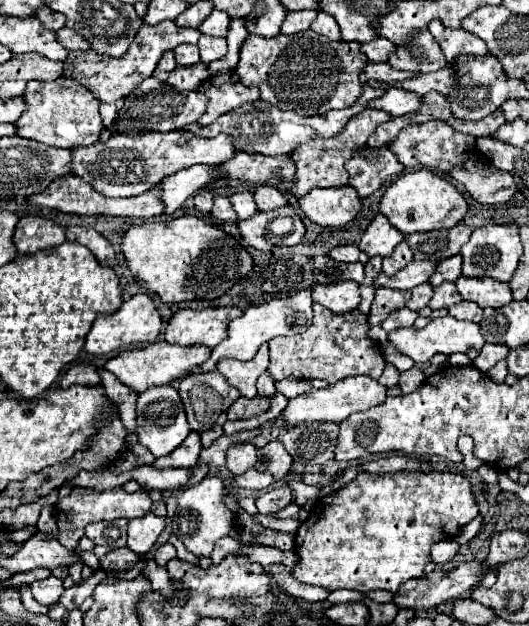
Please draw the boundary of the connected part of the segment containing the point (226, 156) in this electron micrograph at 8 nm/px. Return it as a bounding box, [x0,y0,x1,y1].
[72,132,234,198]

